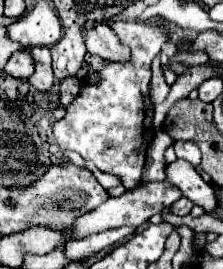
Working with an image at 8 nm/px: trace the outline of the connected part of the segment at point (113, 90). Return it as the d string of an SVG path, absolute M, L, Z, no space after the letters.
M107 21L119 41L129 47L131 57L127 61L107 61L107 65L99 71L97 83L83 83L79 95L67 107L67 115L53 123L53 135L61 149L77 151L83 159L95 163L101 173L115 175L121 179L125 189L133 189L141 183L143 165L145 165L145 151L153 139L153 103L149 99L149 83L151 83L151 63L161 53L161 47L169 41L171 31L165 25L153 25L145 21Z

